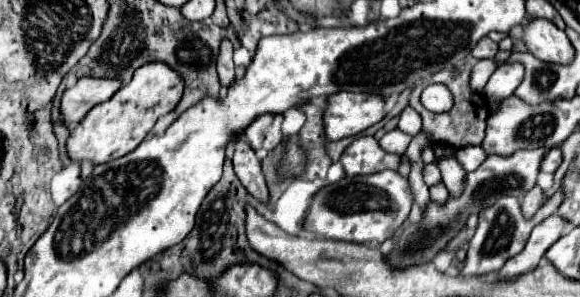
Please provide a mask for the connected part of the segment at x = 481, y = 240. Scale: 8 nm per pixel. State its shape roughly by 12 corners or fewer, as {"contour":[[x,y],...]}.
{"contour":[[558,190],[526,220],[514,196],[478,214],[462,276],[498,272],[536,224],[564,202]]}

